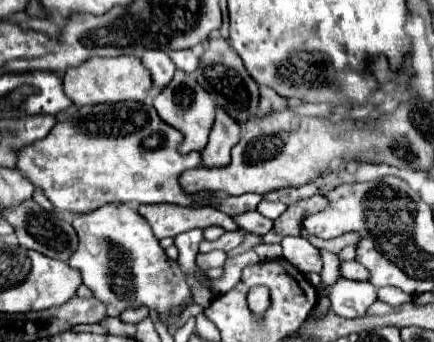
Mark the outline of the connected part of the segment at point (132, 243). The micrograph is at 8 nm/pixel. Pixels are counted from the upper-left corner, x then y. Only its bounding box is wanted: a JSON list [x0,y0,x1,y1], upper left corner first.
[68,205,192,323]

